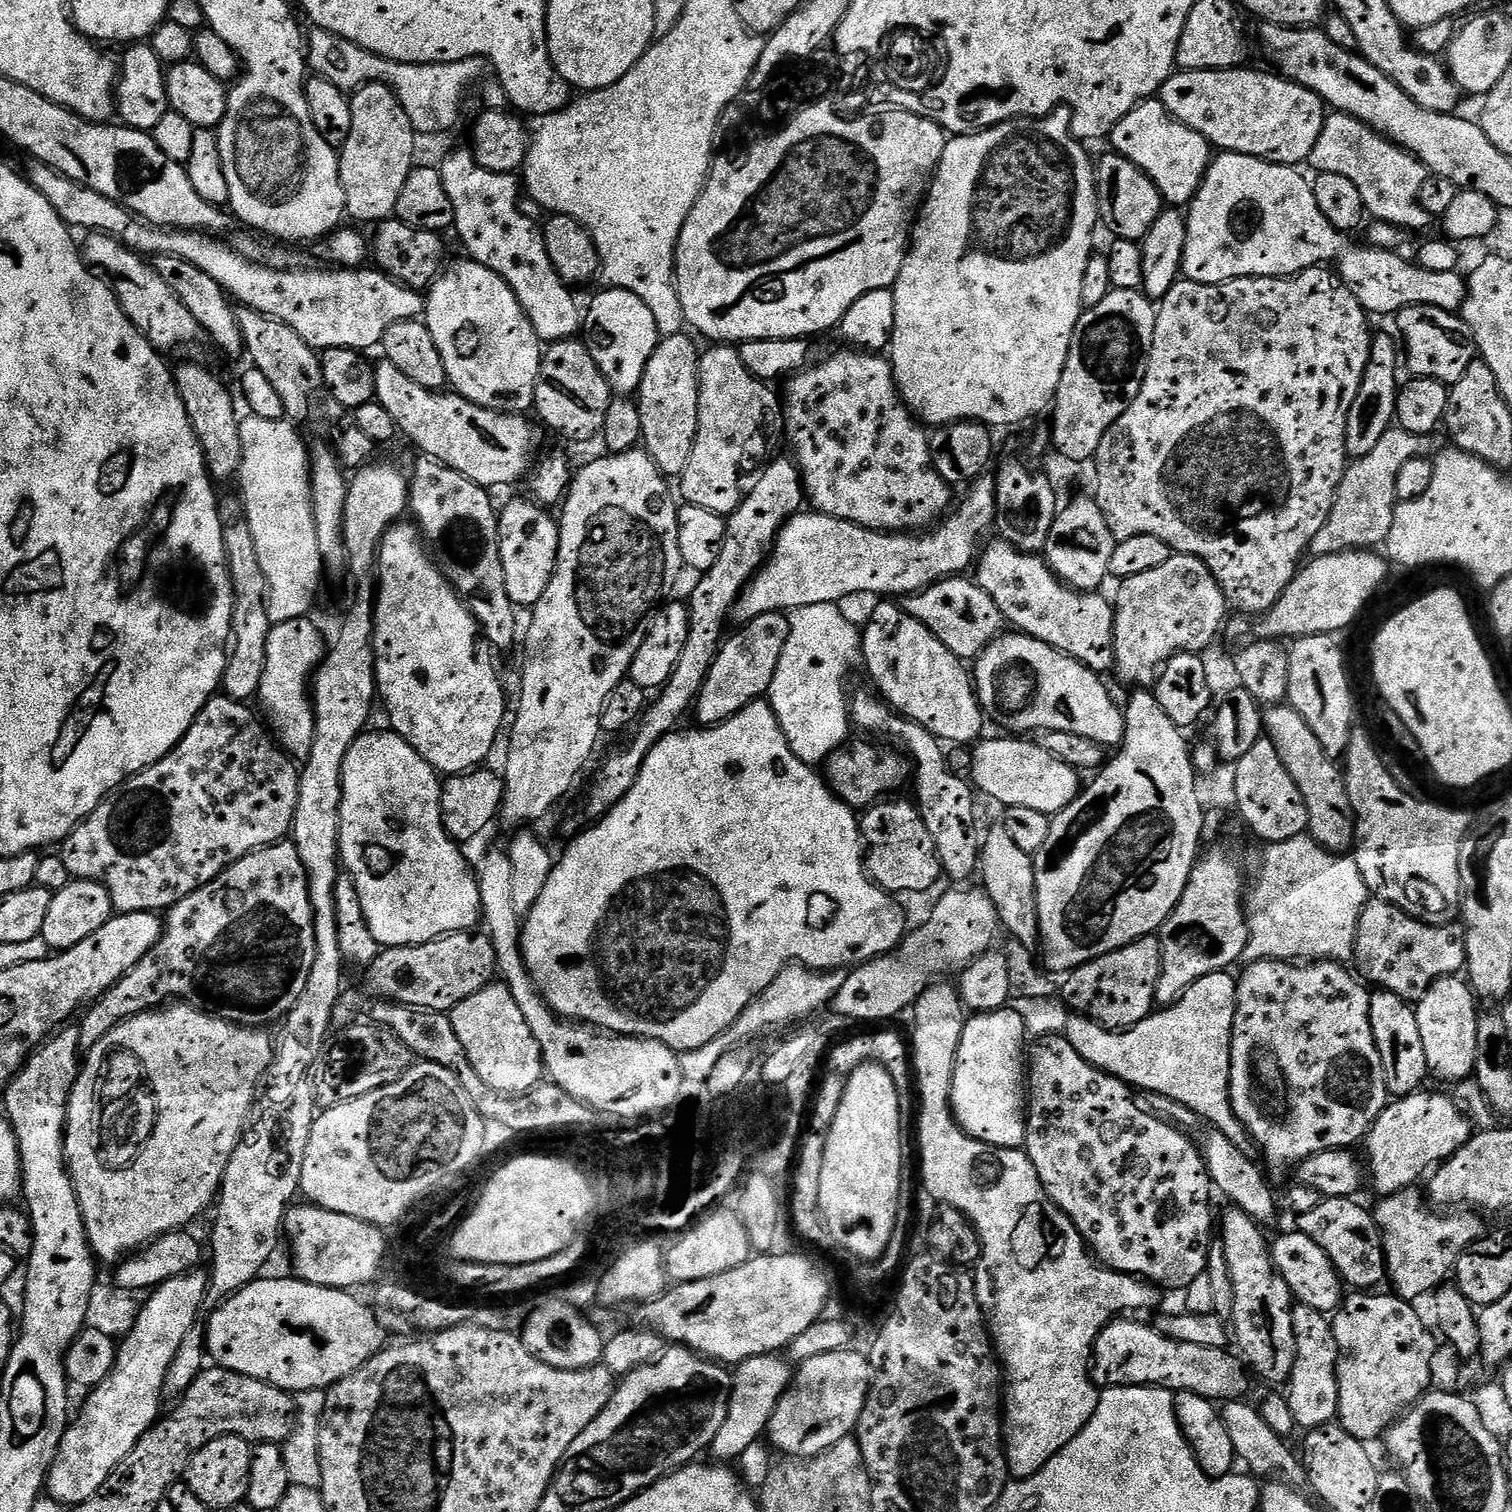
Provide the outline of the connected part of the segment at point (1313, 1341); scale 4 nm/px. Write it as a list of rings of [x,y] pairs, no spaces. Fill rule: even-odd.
[[[1297,1303],[1292,1309],[1292,1321],[1294,1322],[1296,1357],[1292,1378],[1286,1384],[1290,1414],[1294,1414],[1297,1425],[1301,1429],[1322,1428],[1326,1424],[1333,1423],[1340,1411],[1338,1342],[1334,1338],[1331,1319],[1325,1313],[1314,1310],[1310,1306]]]

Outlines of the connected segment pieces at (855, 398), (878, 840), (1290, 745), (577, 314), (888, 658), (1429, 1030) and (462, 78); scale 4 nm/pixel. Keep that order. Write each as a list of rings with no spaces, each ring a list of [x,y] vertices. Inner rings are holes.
[[[844,351],[848,352],[834,353],[817,368],[809,366],[795,373],[787,381],[788,393],[782,396],[782,428],[788,431],[791,455],[804,481],[807,503],[834,520],[854,522],[858,528],[872,528],[881,534],[931,529],[949,511],[953,489],[932,466],[929,433],[923,432],[912,409],[900,397],[891,363],[883,355]]]
[[[884,798],[859,817],[860,834],[866,845],[868,875],[889,894],[924,892],[942,877],[940,855],[919,807],[911,799]]]
[[[1291,705],[1268,706],[1262,712],[1264,732],[1278,750],[1287,772],[1299,786],[1308,811],[1308,832],[1330,852],[1344,854],[1356,839],[1356,815],[1350,802],[1343,769],[1325,752],[1317,735]],[[1336,764],[1336,765],[1335,765]]]
[[[468,150],[450,153],[444,161],[439,161],[438,167],[442,174],[442,182],[446,186],[446,194],[450,194],[450,202],[454,206],[456,219],[454,232],[460,235],[460,240],[468,251],[465,253],[477,264],[494,270],[494,274],[498,274],[510,286],[510,290],[514,290],[526,318],[530,318],[541,341],[555,342],[573,339],[582,328],[582,308],[576,305],[576,300],[572,297],[573,289],[564,283],[550,262],[550,254],[544,245],[541,225],[539,223],[536,225],[526,213],[520,212],[521,185],[517,181],[515,184],[512,181],[515,179],[511,175],[503,176],[478,166],[478,162]]]
[[[899,603],[878,605],[868,625],[863,625],[862,664],[880,687],[879,695],[899,715],[930,730],[937,740],[971,745],[981,739],[986,713],[980,707],[969,669],[967,672],[962,661]]]
[[[1459,975],[1444,976],[1436,980],[1426,990],[1426,994],[1415,1005],[1416,1017],[1418,1018],[1418,1031],[1422,1034],[1422,1046],[1426,1046],[1426,1062],[1429,1073],[1433,1077],[1441,1076],[1451,1082],[1464,1082],[1475,1073],[1476,1055],[1478,1054],[1478,1022],[1481,1013],[1476,1012],[1477,997],[1474,995],[1467,979]]]
[[[316,30],[313,33],[306,44],[306,64],[315,75],[326,78],[326,82],[334,82],[334,86],[349,94],[363,84],[385,84],[387,88],[393,88],[398,102],[402,102],[402,110],[410,114],[410,122],[421,137],[444,132],[459,122],[460,107],[468,87],[486,69],[485,61],[480,58],[453,64],[399,64],[397,60],[375,56],[333,32]]]

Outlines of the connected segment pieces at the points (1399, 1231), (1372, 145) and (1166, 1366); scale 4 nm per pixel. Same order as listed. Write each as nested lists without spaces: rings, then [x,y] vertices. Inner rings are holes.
[[[1403,1188],[1383,1197],[1381,1204],[1374,1208],[1376,1224],[1384,1239],[1384,1263],[1390,1284],[1392,1280],[1391,1291],[1409,1302],[1419,1295],[1435,1293],[1447,1281],[1444,1279],[1453,1275],[1461,1254],[1486,1235],[1486,1227],[1475,1211],[1460,1210],[1457,1216],[1443,1216],[1435,1212],[1440,1211],[1435,1207],[1428,1208],[1425,1193],[1418,1189]]]
[[[1333,111],[1331,115],[1332,117],[1324,120],[1322,134],[1318,134],[1318,142],[1314,142],[1314,150],[1308,156],[1307,163],[1313,164],[1324,176],[1350,178],[1350,182],[1354,182],[1354,186],[1358,186],[1358,194],[1362,194],[1364,199],[1365,213],[1372,220],[1381,220],[1394,225],[1395,228],[1403,228],[1409,233],[1420,232],[1423,228],[1434,224],[1433,216],[1426,214],[1426,210],[1422,210],[1422,206],[1418,202],[1422,182],[1426,182],[1426,178],[1430,175],[1428,167],[1417,156],[1407,152],[1404,148],[1399,148],[1391,140],[1381,136],[1370,125],[1362,123],[1350,113]]]
[[[1120,1318],[1108,1324],[1107,1327],[1105,1327],[1103,1331],[1100,1332],[1098,1338],[1095,1340],[1095,1346],[1093,1348],[1092,1378],[1097,1384],[1097,1387],[1100,1388],[1124,1387],[1126,1385],[1138,1385],[1140,1387],[1162,1387],[1167,1388],[1168,1391],[1171,1392],[1179,1391],[1196,1393],[1200,1397],[1204,1397],[1207,1400],[1211,1400],[1213,1402],[1239,1401],[1240,1399],[1243,1399],[1246,1396],[1244,1394],[1247,1392],[1250,1386],[1250,1382],[1248,1380],[1249,1373],[1246,1371],[1246,1366],[1243,1362],[1243,1359],[1239,1355],[1236,1355],[1234,1352],[1233,1354],[1231,1352],[1233,1351],[1230,1351],[1229,1349],[1208,1346],[1197,1346],[1194,1343],[1178,1342],[1177,1340],[1170,1339],[1168,1336],[1165,1336],[1163,1332],[1161,1332],[1159,1329],[1156,1329],[1153,1325],[1152,1327],[1150,1327],[1146,1324],[1132,1321],[1132,1318]]]

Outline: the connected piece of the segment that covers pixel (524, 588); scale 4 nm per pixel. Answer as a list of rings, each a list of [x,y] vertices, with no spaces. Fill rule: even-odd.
[[[525,498],[510,501],[499,513],[500,549],[506,574],[506,594],[510,594],[513,605],[521,609],[531,609],[542,598],[542,594],[546,594],[546,586],[550,586],[550,578],[556,569],[560,525],[548,512],[551,511]]]

